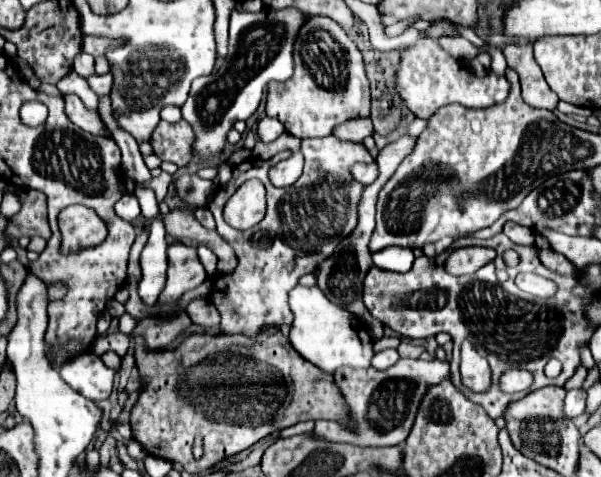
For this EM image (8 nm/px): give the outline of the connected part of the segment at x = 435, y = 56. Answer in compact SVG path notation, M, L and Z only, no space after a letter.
M435 18L431 22L433 26L423 32L423 38L399 50L401 62L395 72L395 94L407 104L407 108L415 112L417 118L429 118L437 108L453 102L467 108L491 108L505 102L509 96L509 80L495 72L489 72L487 76L475 76L473 72L465 72L463 64L439 44L439 38L443 36L461 36L453 28L453 22L445 18Z

